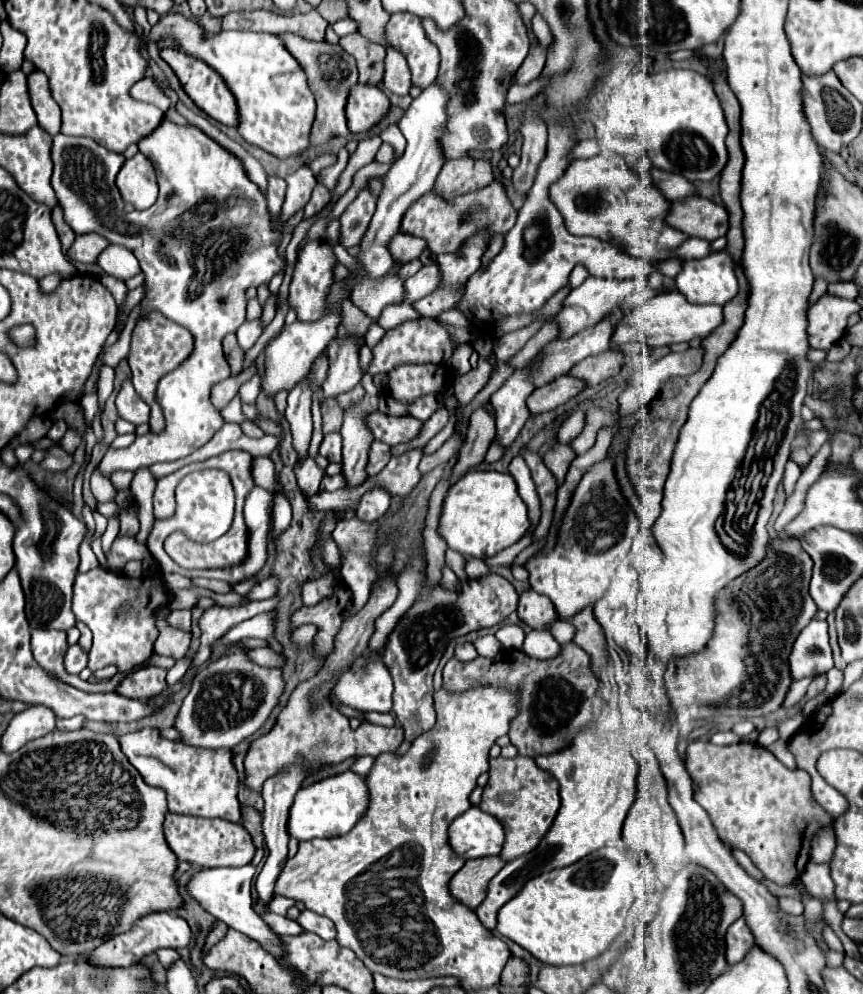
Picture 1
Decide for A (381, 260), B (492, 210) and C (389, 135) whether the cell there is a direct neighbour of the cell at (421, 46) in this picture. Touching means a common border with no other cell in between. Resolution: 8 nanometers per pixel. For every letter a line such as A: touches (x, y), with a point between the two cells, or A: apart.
A: touches (429, 85)
B: apart
C: apart

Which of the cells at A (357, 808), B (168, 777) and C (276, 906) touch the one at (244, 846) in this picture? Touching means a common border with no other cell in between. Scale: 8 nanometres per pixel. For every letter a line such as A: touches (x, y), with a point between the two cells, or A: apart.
A: apart
B: touches (204, 817)
C: apart

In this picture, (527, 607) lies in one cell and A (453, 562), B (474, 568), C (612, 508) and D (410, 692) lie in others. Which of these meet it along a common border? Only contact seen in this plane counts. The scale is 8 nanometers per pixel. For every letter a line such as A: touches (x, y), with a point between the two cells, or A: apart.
A: apart
B: apart
C: touches (548, 597)
D: touches (517, 602)

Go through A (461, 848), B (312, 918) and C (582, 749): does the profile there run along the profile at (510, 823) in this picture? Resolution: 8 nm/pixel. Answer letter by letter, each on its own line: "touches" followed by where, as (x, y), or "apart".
A: touches (499, 822)
B: apart
C: touches (555, 815)

